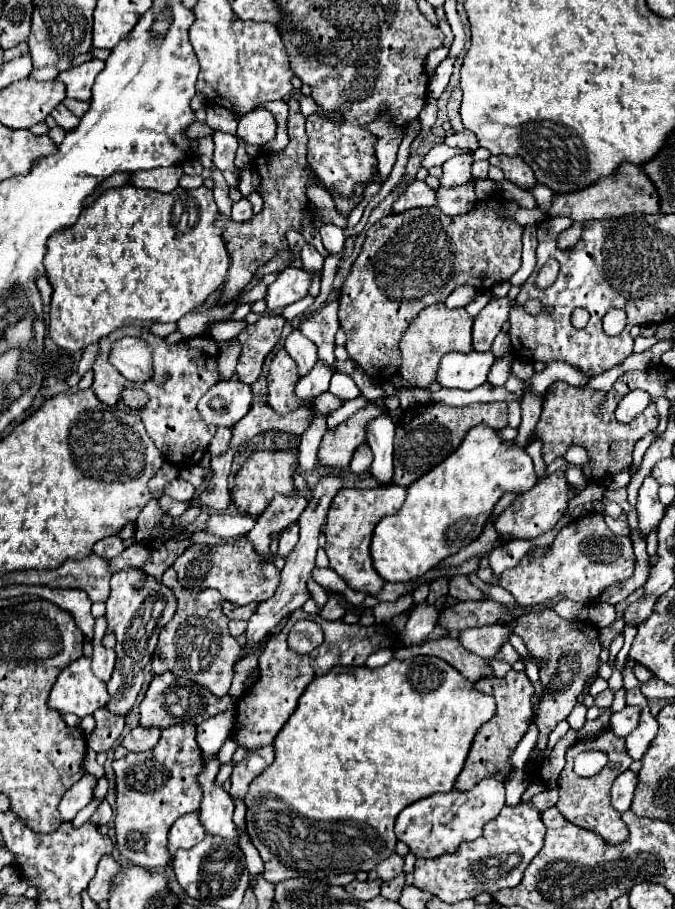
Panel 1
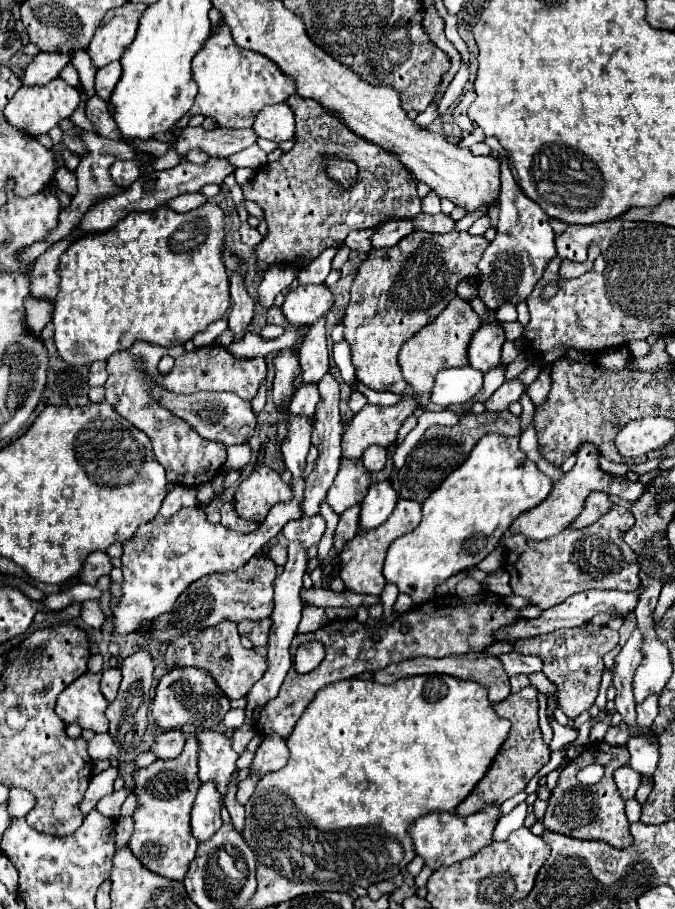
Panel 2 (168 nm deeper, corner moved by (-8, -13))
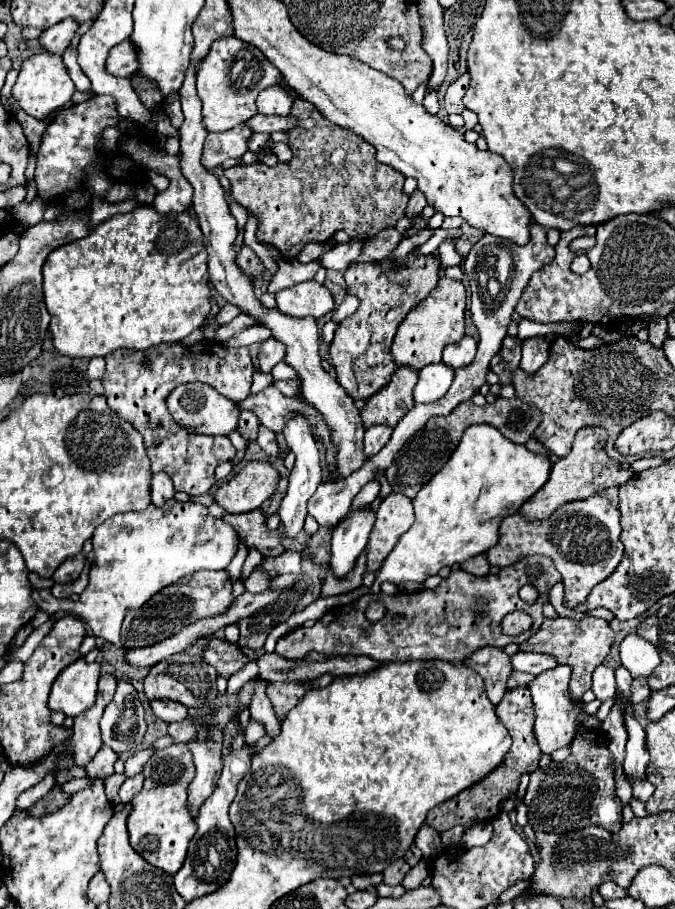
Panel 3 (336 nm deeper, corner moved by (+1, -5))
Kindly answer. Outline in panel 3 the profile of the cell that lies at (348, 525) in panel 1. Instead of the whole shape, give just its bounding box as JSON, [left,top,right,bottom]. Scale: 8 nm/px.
[366,494,414,572]

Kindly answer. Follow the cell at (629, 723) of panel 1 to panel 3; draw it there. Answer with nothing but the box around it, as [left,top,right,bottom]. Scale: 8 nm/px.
[632,680,650,702]

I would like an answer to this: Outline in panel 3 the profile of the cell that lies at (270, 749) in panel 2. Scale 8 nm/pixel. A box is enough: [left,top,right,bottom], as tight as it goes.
[250,688,280,738]

